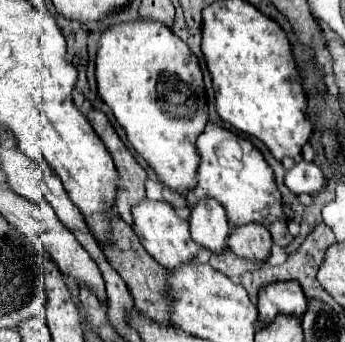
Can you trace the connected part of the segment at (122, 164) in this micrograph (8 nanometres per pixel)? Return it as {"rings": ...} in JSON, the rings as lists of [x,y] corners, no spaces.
{"rings":[[[91,110],[85,116],[91,122],[97,136],[101,138],[101,142],[105,144],[107,152],[111,154],[111,158],[115,162],[115,168],[117,168],[117,174],[119,174],[119,190],[117,190],[117,196],[115,196],[115,208],[119,210],[121,218],[127,224],[133,224],[131,206],[145,198],[147,174],[137,164],[137,160],[127,150],[127,146],[121,142],[121,138],[113,130],[109,118],[101,110]]]}

